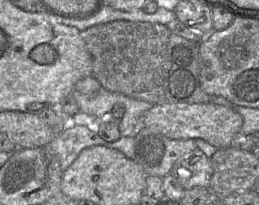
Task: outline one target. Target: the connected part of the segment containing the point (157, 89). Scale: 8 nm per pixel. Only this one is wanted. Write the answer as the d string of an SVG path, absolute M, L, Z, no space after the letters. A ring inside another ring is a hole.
M116 20L89 27L81 31L80 35L92 58L92 75L104 89L122 93L153 105L210 102L210 95L203 91L200 84L201 59L199 43L174 34L166 25Z

